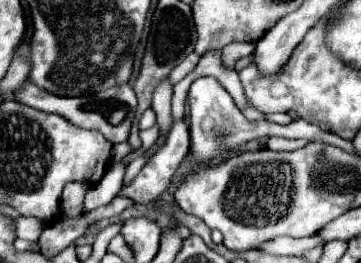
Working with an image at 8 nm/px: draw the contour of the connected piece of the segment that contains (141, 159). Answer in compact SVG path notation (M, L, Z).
M140 151L138 157L126 167L126 179L124 179L124 185L122 185L122 187L126 187L126 183L130 183L130 179L134 179L134 177L138 175L138 171L140 171L144 165L146 165L146 153Z

